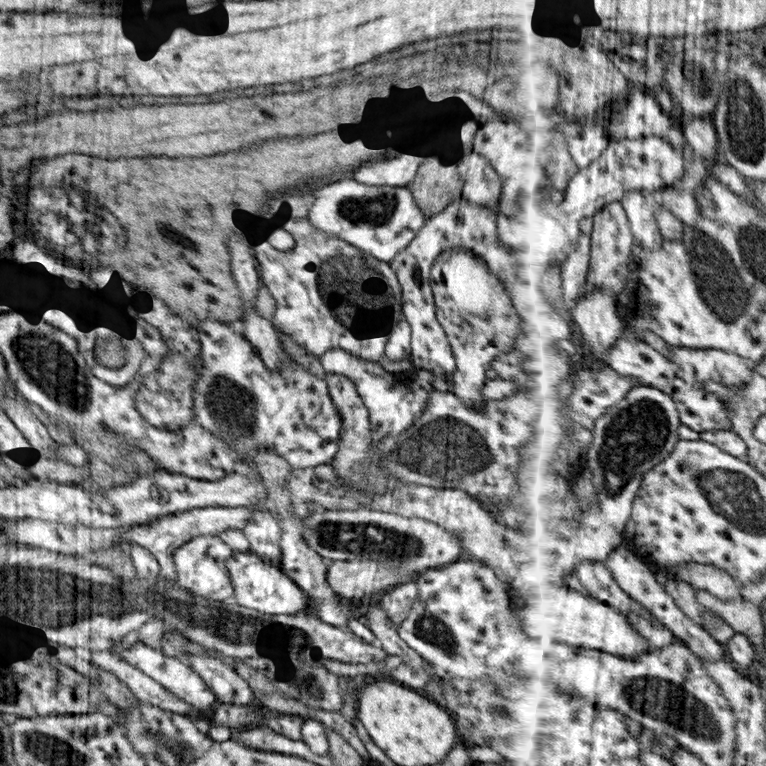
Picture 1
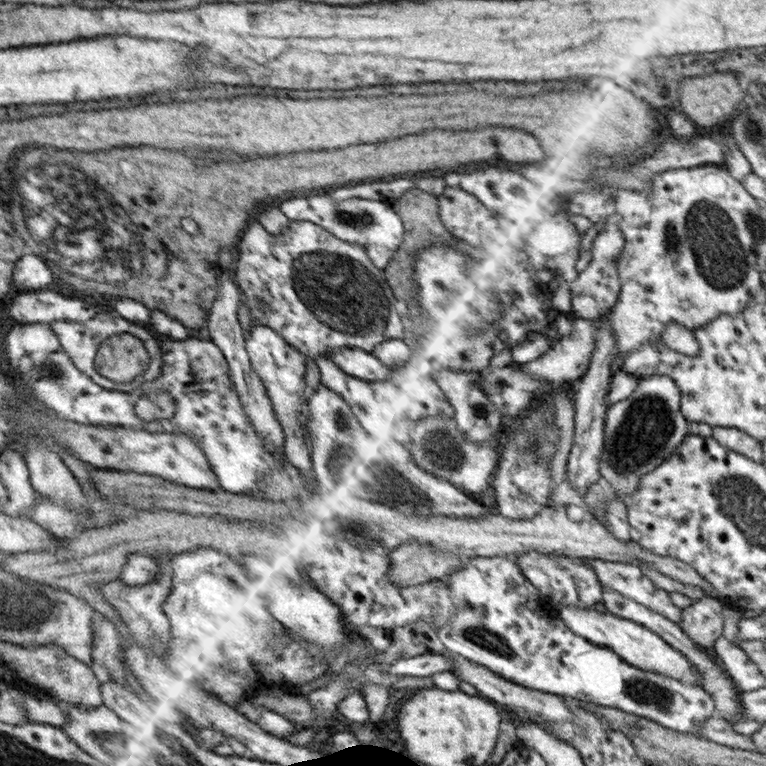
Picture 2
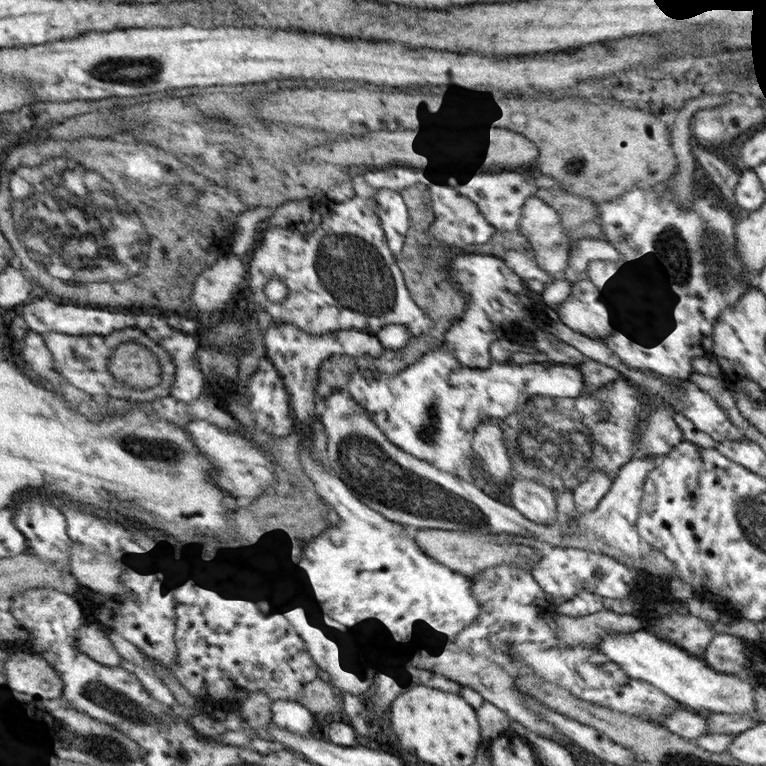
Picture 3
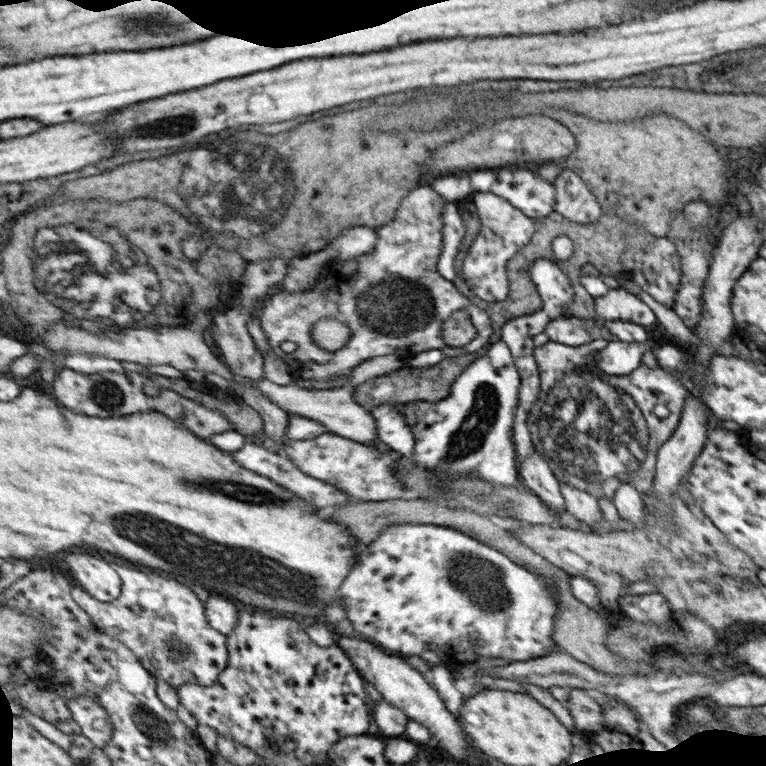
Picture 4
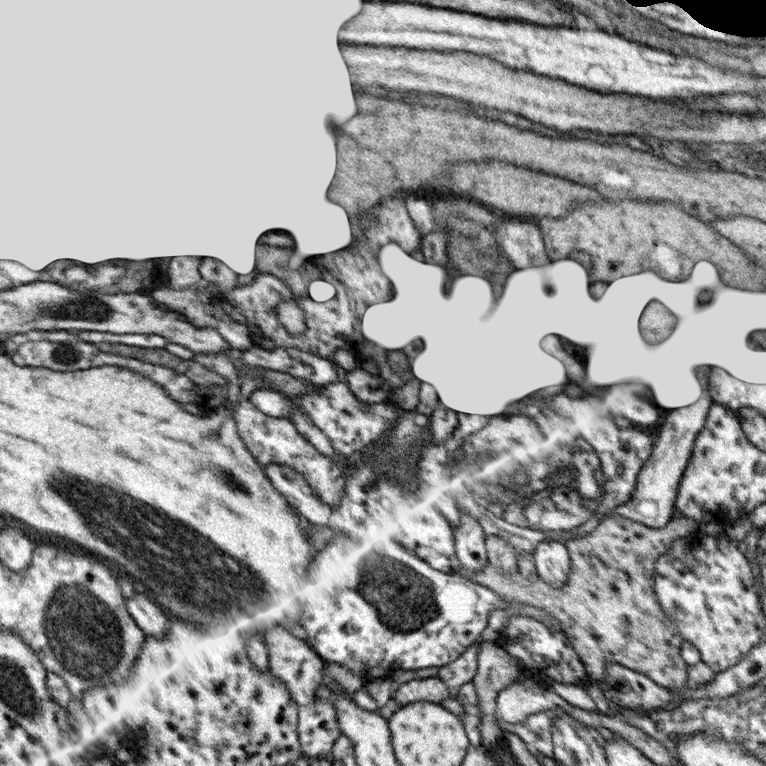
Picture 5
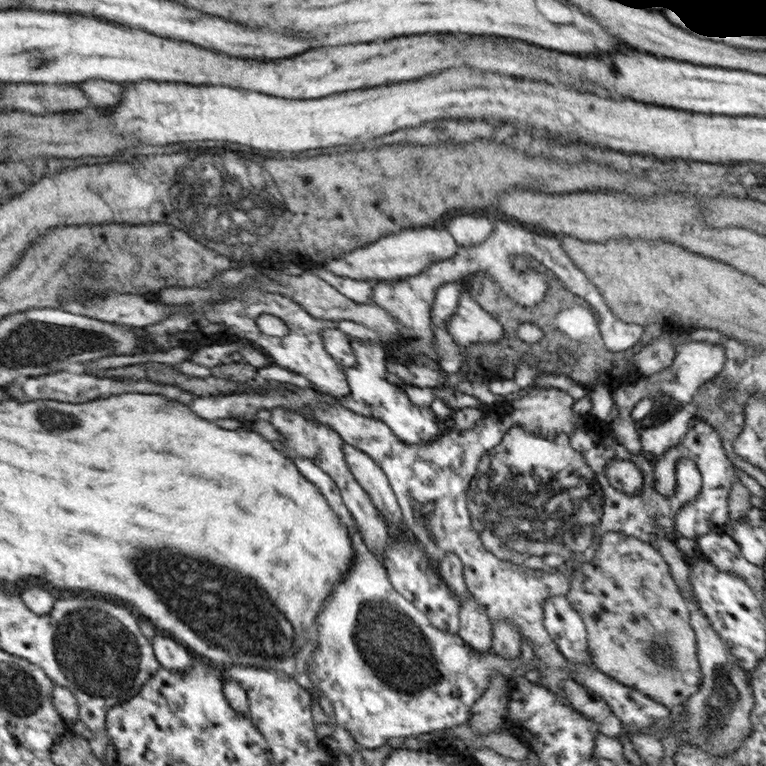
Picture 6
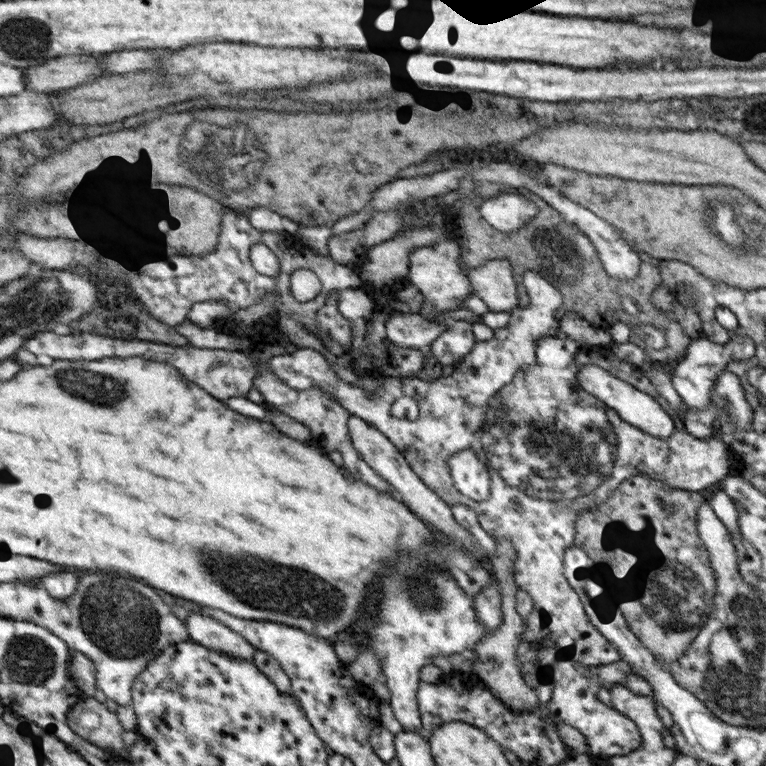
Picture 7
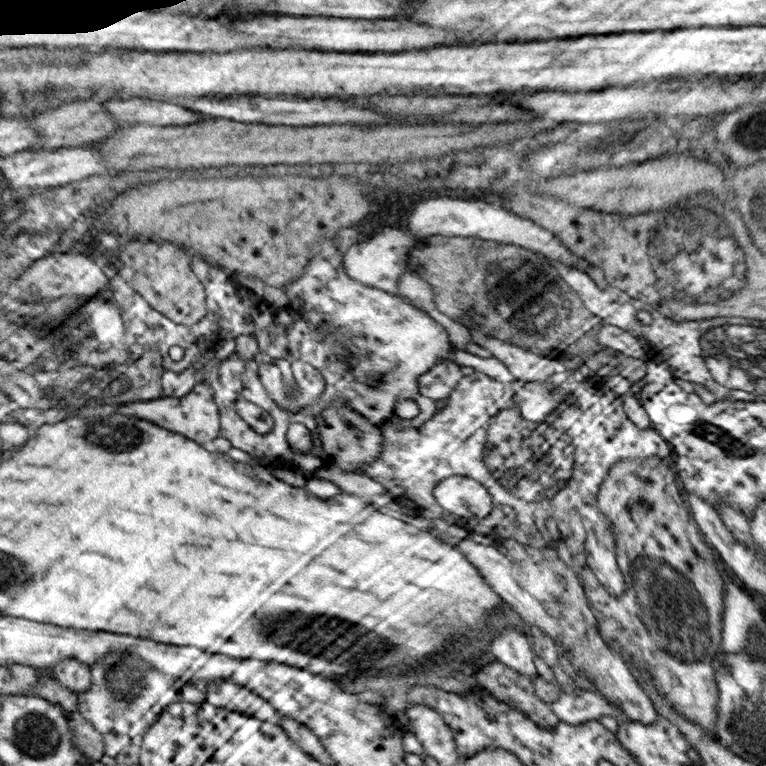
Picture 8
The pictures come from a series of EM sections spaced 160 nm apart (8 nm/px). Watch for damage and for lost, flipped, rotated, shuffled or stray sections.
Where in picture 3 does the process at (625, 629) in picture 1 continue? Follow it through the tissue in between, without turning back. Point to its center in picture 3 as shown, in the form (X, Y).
(642, 655)

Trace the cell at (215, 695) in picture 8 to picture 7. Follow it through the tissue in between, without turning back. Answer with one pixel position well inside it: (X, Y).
(210, 632)

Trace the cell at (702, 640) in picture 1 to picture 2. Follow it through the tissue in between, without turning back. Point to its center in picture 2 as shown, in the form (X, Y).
(628, 581)

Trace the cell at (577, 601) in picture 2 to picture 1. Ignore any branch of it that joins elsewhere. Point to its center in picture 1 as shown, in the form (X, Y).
(631, 438)

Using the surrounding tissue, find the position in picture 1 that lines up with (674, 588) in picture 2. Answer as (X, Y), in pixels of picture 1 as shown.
(677, 586)

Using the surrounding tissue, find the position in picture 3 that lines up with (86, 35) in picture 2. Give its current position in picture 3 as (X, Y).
(90, 30)

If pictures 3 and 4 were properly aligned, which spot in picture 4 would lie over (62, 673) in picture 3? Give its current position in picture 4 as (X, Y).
(126, 712)

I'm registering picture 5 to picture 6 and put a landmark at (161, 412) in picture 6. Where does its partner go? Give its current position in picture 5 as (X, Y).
(145, 385)

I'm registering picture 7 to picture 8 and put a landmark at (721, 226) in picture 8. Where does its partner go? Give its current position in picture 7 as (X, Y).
(757, 198)

